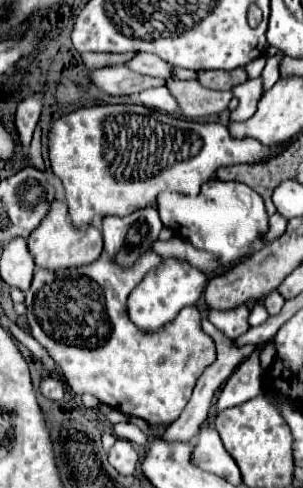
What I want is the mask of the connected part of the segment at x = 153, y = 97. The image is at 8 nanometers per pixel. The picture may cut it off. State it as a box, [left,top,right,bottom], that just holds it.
[140,87,182,117]

